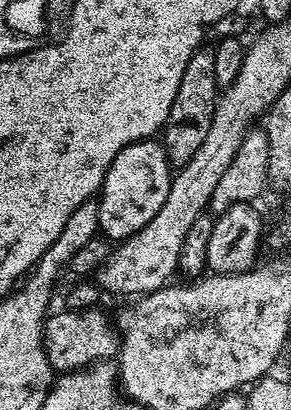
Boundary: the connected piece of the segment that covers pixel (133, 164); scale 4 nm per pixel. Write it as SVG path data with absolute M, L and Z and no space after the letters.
M145 140L122 148L122 152L114 156L104 177L104 185L98 191L99 233L108 240L123 240L150 224L158 208L166 204L173 177L174 170L168 161L168 154L159 141Z

